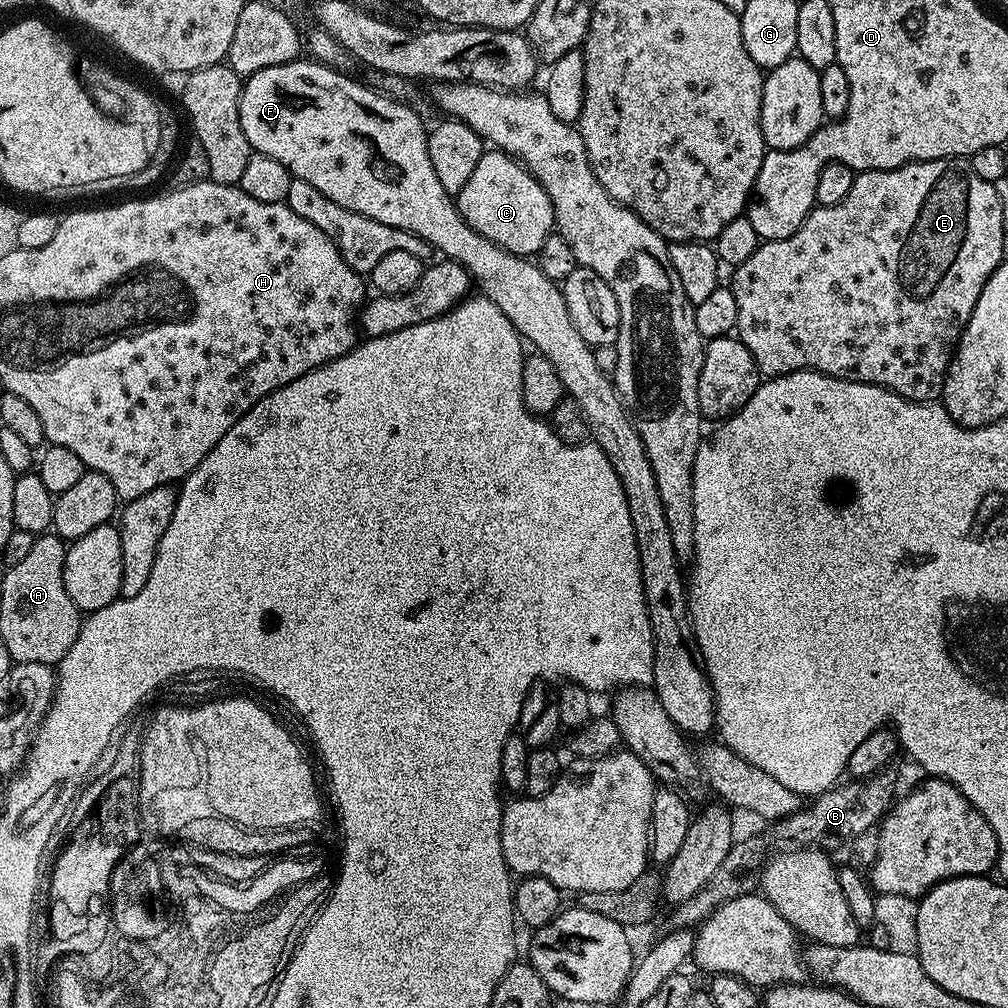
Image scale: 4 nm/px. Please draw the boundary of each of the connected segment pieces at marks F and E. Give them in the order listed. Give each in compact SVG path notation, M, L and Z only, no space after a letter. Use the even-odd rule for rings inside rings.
M297 58L278 66L266 66L266 70L258 70L253 76L247 77L240 90L240 121L250 146L270 158L278 158L278 162L282 162L282 166L286 166L295 179L310 182L310 186L322 190L322 194L326 194L330 202L338 202L338 206L346 206L346 210L354 210L386 226L413 232L432 245L433 249L441 252L441 257L461 264L468 271L475 287L476 284L480 287L477 289L483 296L494 302L494 306L498 306L498 310L502 310L506 318L510 318L521 337L531 347L533 344L536 347L533 349L545 356L554 370L558 370L558 378L562 378L565 393L571 400L578 402L578 406L582 406L591 439L606 454L610 466L614 466L614 474L618 474L618 482L622 482L622 490L626 494L626 506L630 510L630 522L634 526L642 590L654 642L651 687L658 702L662 702L666 714L670 714L681 732L689 737L706 735L711 728L713 731L717 723L718 709L716 698L712 695L712 684L708 681L708 672L704 668L704 660L700 656L700 647L694 638L692 619L688 613L686 576L685 573L680 573L682 561L674 554L670 526L666 526L666 514L662 511L662 498L658 498L658 482L654 482L650 458L646 458L642 438L616 392L613 377L598 366L593 345L587 344L582 334L574 330L574 322L570 322L570 310L566 310L566 298L561 285L546 278L546 274L542 274L540 267L531 259L516 256L513 252L498 247L475 232L462 218L455 199L446 190L442 190L442 182L438 182L438 174L434 174L425 121L420 120L418 114L408 110L406 106L366 87L359 79L352 79L356 78L337 72L335 68L329 68L311 58Z
M960 158L951 160L917 160L915 164L904 164L901 168L891 168L881 172L861 172L850 186L850 194L834 206L819 206L802 222L802 226L790 238L766 240L746 258L746 262L735 265L730 281L734 302L738 302L738 322L735 335L750 350L761 377L771 378L785 376L791 372L821 372L834 378L853 380L863 384L878 384L888 388L907 400L917 402L936 402L941 399L944 390L944 379L960 335L968 325L970 314L982 294L982 286L994 274L994 270L1006 258L1004 252L1006 233L1002 224L1002 203L995 186L978 178L971 163Z

